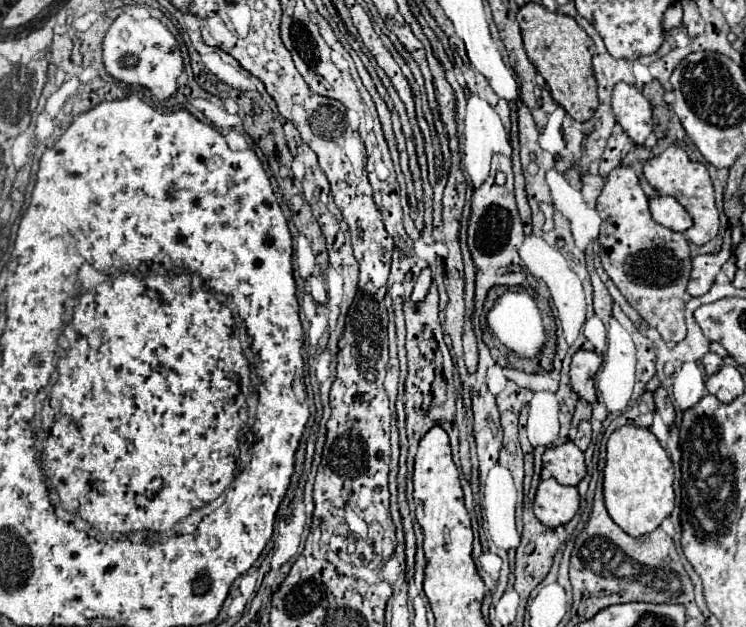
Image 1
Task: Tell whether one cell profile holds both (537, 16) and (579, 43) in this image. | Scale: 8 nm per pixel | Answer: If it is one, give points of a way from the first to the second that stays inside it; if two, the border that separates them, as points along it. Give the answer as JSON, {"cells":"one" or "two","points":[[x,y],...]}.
{"cells":"one","points":[[577,44]]}

